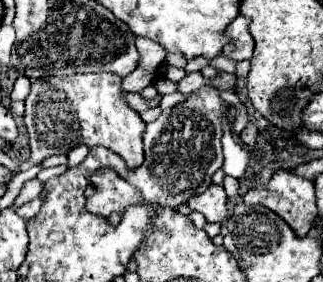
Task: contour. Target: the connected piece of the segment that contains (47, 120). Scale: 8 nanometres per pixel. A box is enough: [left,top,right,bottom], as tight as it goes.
[21,73,145,169]

